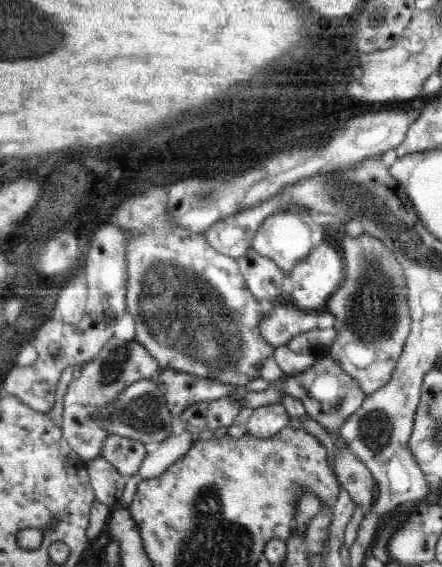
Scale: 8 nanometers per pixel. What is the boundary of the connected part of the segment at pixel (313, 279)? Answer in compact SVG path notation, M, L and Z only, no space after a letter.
M321 243L321 246L318 245L316 248L313 248L289 272L287 281L293 299L293 306L299 307L299 309L304 311L314 311L329 300L329 296L341 286L343 280L345 280L345 269L341 254L333 246Z

